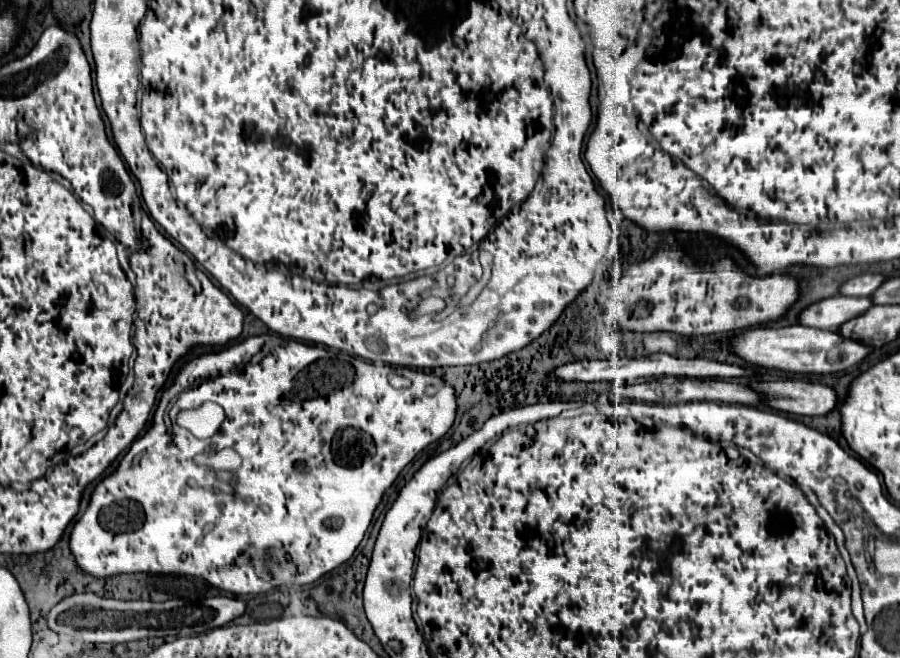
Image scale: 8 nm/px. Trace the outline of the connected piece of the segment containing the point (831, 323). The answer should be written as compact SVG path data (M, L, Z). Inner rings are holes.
M834 295L834 297L828 297L818 303L808 305L798 315L798 323L806 325L806 327L814 327L814 329L836 331L844 321L850 321L852 317L862 315L870 307L872 307L870 297Z

